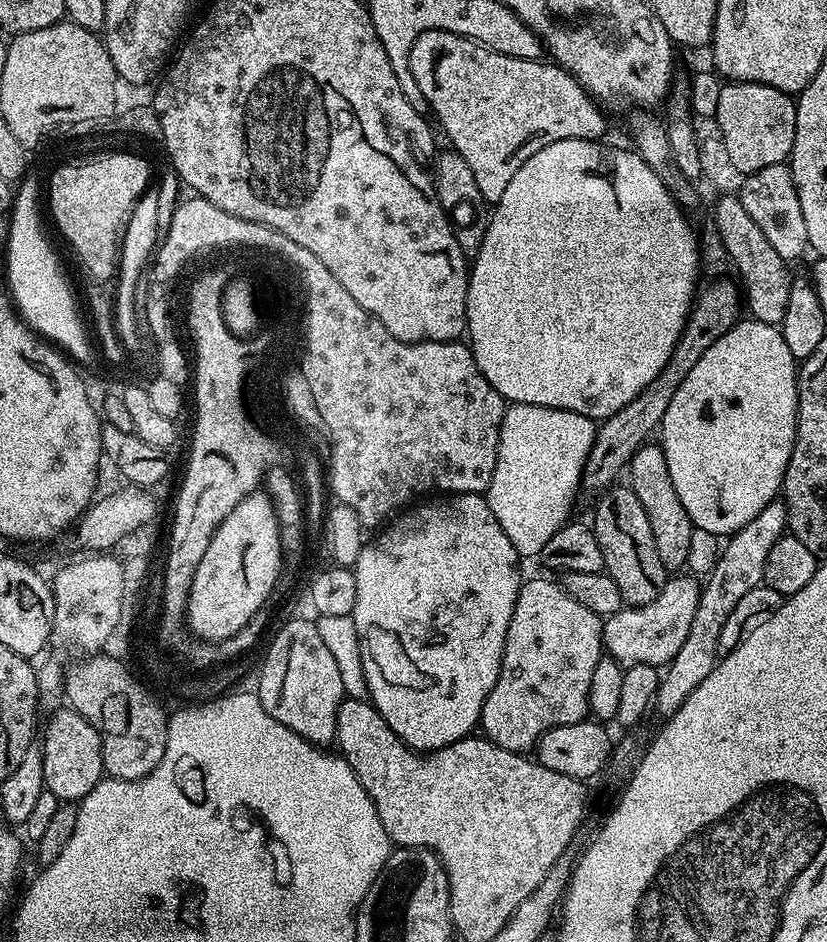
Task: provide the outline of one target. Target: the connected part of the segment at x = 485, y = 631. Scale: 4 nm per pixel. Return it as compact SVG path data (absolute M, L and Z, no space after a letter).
M457 492L445 495L443 498L429 500L432 500L429 504L417 503L401 511L387 527L373 535L377 535L373 540L371 537L365 543L354 565L356 597L351 615L354 626L358 630L358 642L362 650L362 670L366 674L370 702L376 707L376 712L382 714L386 726L394 730L394 734L403 742L404 747L412 749L417 754L433 752L442 746L458 742L479 725L482 706L490 690L494 690L494 682L498 682L500 677L506 630L510 626L510 618L514 614L514 606L522 583L522 575L520 576L522 557L510 542L510 538L506 538L502 526L498 526L498 518L494 518L494 510L490 510L487 499L481 493Z

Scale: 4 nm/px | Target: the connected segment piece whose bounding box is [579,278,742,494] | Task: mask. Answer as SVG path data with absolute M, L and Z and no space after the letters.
M709 279L709 284L697 291L692 309L688 311L688 320L684 323L684 332L674 346L674 354L670 354L670 362L662 366L662 372L634 398L634 402L626 402L618 414L606 418L597 427L592 449L580 476L581 493L599 494L617 483L616 475L627 469L640 445L649 443L651 436L648 435L659 429L666 406L670 406L670 398L674 398L674 390L684 381L686 374L690 374L694 362L698 362L698 358L706 354L706 350L710 350L710 346L714 346L714 342L718 342L718 338L722 338L722 334L726 334L726 330L733 328L736 321L741 319L742 289L735 279L728 279Z

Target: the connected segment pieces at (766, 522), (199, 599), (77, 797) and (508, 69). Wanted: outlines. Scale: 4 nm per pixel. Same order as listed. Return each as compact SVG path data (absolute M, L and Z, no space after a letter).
M777 498L766 506L766 510L762 510L762 514L758 514L758 518L746 522L742 530L727 537L714 570L710 570L710 574L703 581L698 610L694 610L694 622L690 622L690 634L686 634L686 642L682 642L678 654L674 654L660 677L654 701L654 712L657 712L660 718L673 716L682 706L682 702L690 698L698 682L702 682L702 678L706 678L706 674L714 670L721 655L718 650L718 634L722 634L722 625L726 623L726 618L730 618L730 610L738 606L745 594L761 587L770 550L785 535L787 527L786 506L783 499Z
M253 490L226 514L210 546L206 546L198 570L194 570L187 612L187 626L192 636L217 642L237 634L259 607L269 603L283 566L278 518L272 499L267 491Z
M63 706L48 720L48 725L43 725L42 740L44 744L39 745L42 754L42 766L44 767L44 787L47 791L53 792L61 802L79 802L86 794L96 790L96 783L105 775L104 759L102 758L102 742L98 730L82 718L71 706Z
M430 30L423 32L410 50L410 70L414 74L414 82L418 82L418 90L422 90L424 95L424 103L436 115L438 123L444 127L444 132L448 135L451 151L457 152L462 158L466 158L466 166L470 166L470 171L474 174L474 182L478 182L478 190L482 192L482 198L489 205L495 206L502 198L502 190L506 190L506 186L510 182L510 178L514 178L514 174L518 174L518 166L522 166L522 162L526 162L526 158L530 158L530 154L538 154L538 150L542 150L542 146L550 146L550 142L562 142L563 140L600 140L603 132L607 130L608 124L604 121L605 113L593 100L592 95L585 90L580 81L576 77L561 68L555 62L547 62L544 64L543 59L527 60L526 58L514 58L506 54L498 54L494 50L482 47L473 40L467 40L464 36L459 36L453 32L439 32L438 30Z

